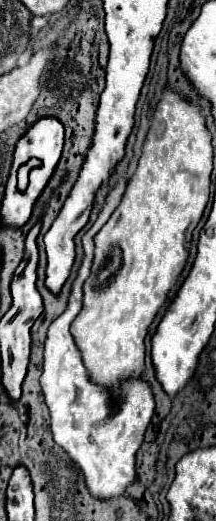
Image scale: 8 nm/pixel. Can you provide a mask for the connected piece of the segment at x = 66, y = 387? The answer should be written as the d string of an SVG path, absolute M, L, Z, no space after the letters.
M120 180L118 186L108 194L106 204L92 224L92 228L84 234L84 260L78 268L78 276L72 284L72 292L68 298L68 308L50 324L48 338L44 342L44 372L40 376L40 386L44 392L46 406L52 416L50 430L54 434L54 442L66 450L66 454L80 466L84 474L84 482L88 492L98 500L120 498L126 494L128 486L132 486L138 478L136 474L136 452L144 442L144 432L154 416L154 398L148 382L132 380L122 386L122 402L112 402L112 394L94 386L86 374L86 368L80 358L80 350L76 348L70 324L80 312L80 296L82 284L90 274L92 258L94 258L94 236L108 222L114 208L118 206L122 192L126 190L126 182Z

